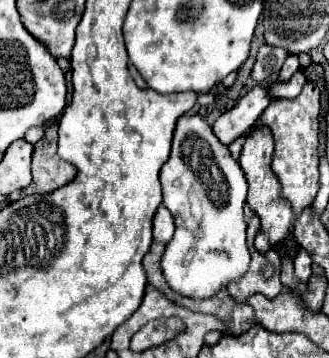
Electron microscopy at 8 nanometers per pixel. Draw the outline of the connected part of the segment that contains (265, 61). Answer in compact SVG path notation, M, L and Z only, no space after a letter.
M263 44L257 52L255 68L251 72L253 80L257 84L265 84L265 82L271 82L273 78L277 78L277 72L283 66L285 58L287 58L287 52L283 48L273 48L269 44Z

